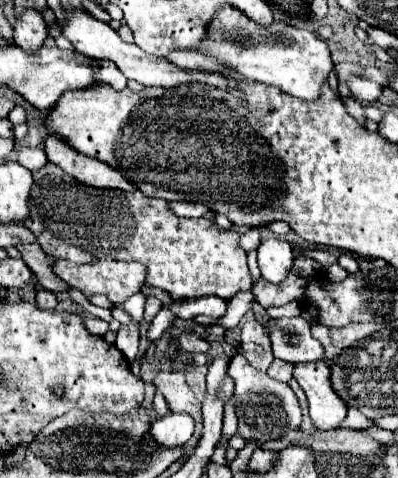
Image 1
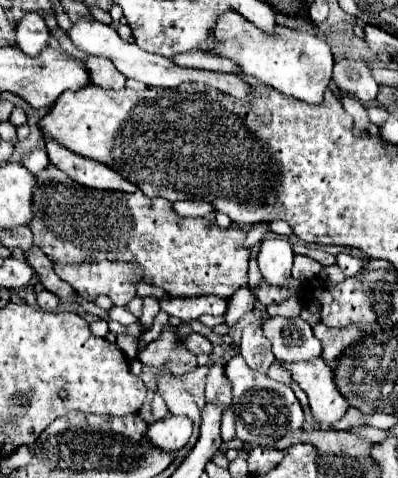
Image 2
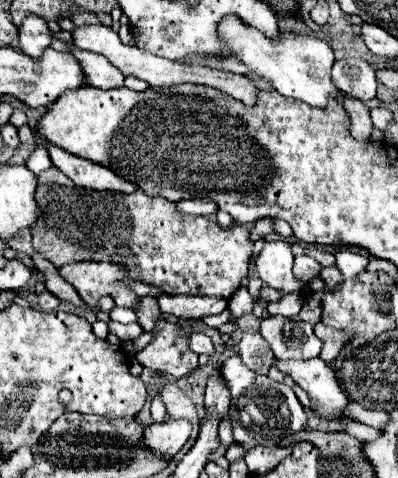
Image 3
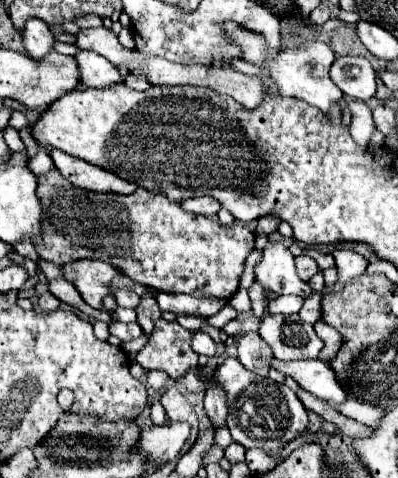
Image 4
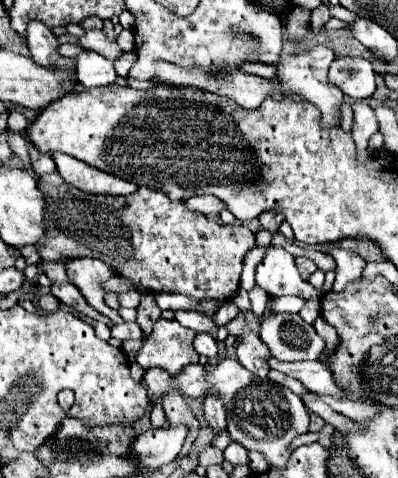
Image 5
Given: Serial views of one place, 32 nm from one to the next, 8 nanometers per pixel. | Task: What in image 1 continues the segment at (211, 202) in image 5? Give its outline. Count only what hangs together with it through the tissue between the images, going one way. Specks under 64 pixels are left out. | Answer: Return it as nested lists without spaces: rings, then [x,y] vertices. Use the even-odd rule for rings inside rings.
[[[170,202],[170,210],[180,218],[200,218],[208,212],[204,204],[194,204],[194,202]]]

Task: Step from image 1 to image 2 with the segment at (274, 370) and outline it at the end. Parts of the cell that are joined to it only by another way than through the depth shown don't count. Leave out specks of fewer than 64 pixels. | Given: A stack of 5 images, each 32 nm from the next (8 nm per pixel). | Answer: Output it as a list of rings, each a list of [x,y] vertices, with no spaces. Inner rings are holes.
[[[276,360],[276,362],[270,366],[268,376],[270,376],[270,378],[274,378],[274,380],[278,380],[278,382],[284,382],[284,384],[290,384],[290,382],[292,382],[290,372],[282,366],[282,362],[280,362],[280,360]]]

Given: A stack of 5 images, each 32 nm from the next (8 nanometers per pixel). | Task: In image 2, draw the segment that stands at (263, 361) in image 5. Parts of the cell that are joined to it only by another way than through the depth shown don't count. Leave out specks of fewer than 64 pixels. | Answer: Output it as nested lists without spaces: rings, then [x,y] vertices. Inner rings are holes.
[[[248,324],[242,330],[242,342],[240,342],[240,354],[244,356],[246,364],[258,372],[268,372],[270,364],[274,362],[274,354],[270,350],[268,338],[262,332],[260,324]]]

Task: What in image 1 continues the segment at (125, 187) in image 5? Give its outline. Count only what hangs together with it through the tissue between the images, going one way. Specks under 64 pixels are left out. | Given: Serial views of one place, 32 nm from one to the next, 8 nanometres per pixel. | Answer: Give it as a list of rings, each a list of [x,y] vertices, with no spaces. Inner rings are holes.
[[[48,134],[44,138],[44,152],[50,162],[58,164],[64,172],[74,176],[78,182],[94,186],[94,188],[116,188],[116,190],[134,190],[134,186],[118,172],[112,170],[108,164],[78,154],[68,146],[60,136]]]

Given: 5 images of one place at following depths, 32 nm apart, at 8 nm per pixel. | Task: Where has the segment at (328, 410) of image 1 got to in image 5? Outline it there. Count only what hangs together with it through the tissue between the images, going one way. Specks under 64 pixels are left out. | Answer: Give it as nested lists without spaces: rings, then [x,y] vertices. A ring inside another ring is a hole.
[[[270,358],[268,364],[270,364],[270,368],[300,380],[308,392],[314,392],[318,396],[332,396],[336,400],[344,398],[338,384],[332,380],[330,368],[320,360],[312,360],[312,362],[308,362],[308,360],[306,362],[280,362],[276,358]]]

